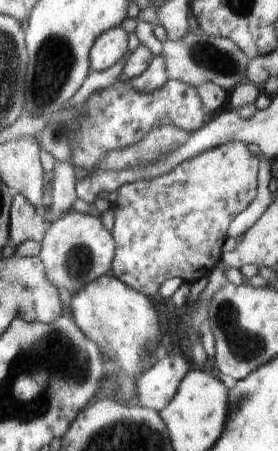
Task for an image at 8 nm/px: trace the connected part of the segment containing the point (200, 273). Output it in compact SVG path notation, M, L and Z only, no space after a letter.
M234 141L230 144L225 144L215 149L210 149L205 153L199 154L193 159L180 163L175 169L172 169L165 175L133 182L130 184L122 185L115 194L112 196L112 205L110 206L111 213L113 214L113 229L112 238L115 242L115 255L111 262L111 274L118 282L126 285L128 288L142 293L148 298L154 296L160 288L160 285L169 278L180 279L184 283L193 285L201 279L210 278L210 275L218 268L221 263L222 247L227 240L227 228L230 221L237 217L249 204L254 201L257 195L257 174L259 171L259 162L255 155L251 155L247 149L247 143Z

